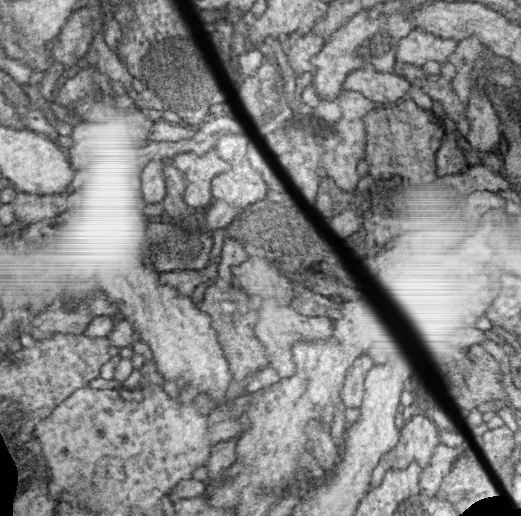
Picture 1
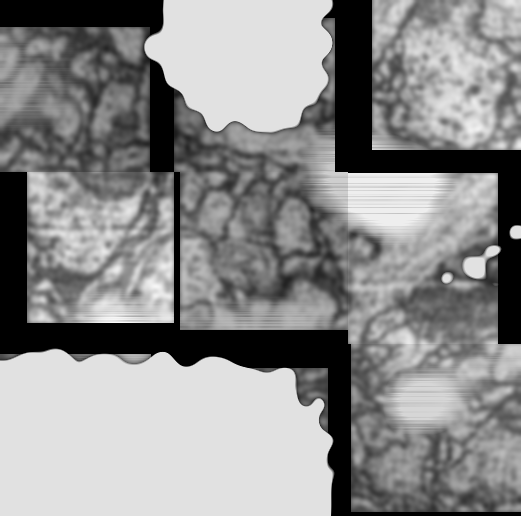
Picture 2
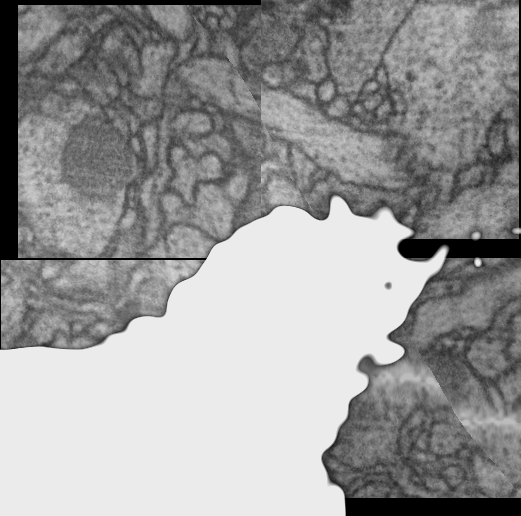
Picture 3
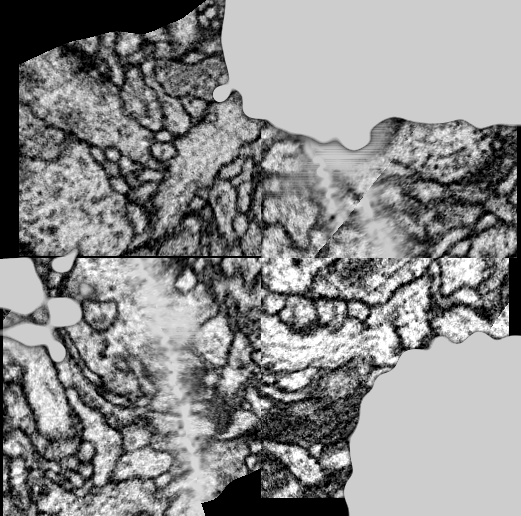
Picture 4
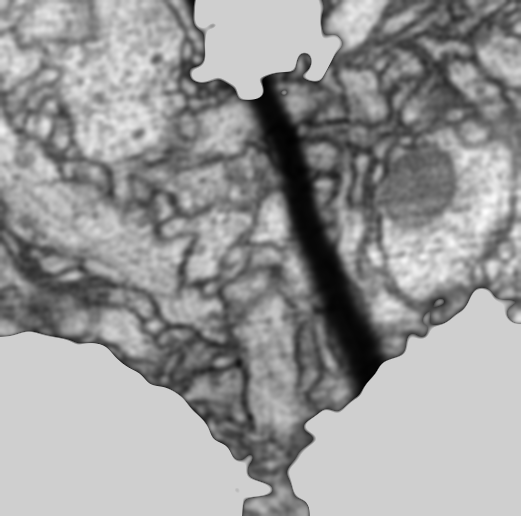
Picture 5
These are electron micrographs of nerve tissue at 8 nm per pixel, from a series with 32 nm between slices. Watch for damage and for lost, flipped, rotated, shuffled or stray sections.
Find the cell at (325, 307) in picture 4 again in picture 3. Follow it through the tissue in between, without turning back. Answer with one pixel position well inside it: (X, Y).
(441, 183)

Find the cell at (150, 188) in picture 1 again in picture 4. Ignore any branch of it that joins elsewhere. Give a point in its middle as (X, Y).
(284, 157)

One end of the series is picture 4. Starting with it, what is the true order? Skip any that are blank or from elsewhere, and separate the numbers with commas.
4, 2, 5, 3, 1

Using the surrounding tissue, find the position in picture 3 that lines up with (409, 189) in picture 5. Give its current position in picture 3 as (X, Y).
(104, 161)

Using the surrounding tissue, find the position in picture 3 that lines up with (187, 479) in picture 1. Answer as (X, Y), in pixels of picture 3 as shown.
(487, 140)

